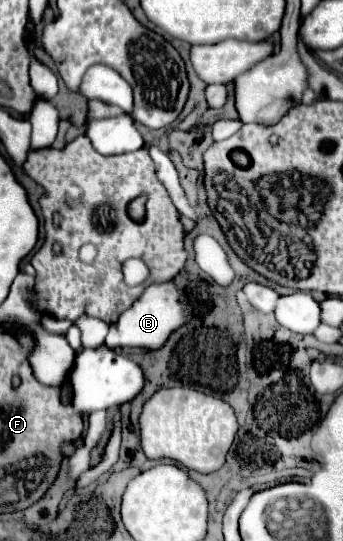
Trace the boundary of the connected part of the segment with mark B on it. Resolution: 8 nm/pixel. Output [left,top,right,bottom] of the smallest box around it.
[108,281,188,349]

